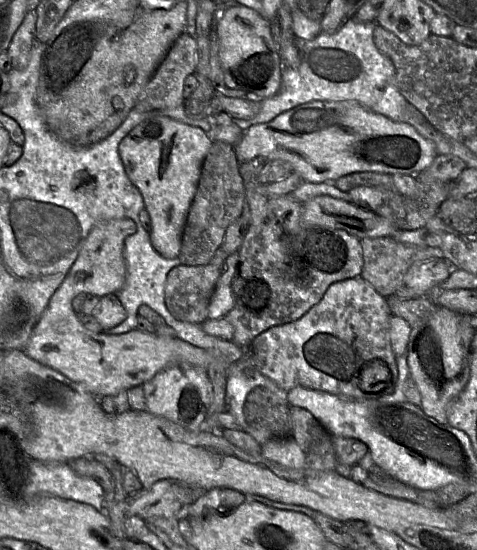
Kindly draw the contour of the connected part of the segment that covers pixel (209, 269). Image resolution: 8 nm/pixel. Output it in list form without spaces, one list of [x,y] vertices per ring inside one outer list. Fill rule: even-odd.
[[[212,264],[173,267],[165,282],[168,311],[180,321],[202,324],[208,318],[208,307],[219,275],[219,269]]]

